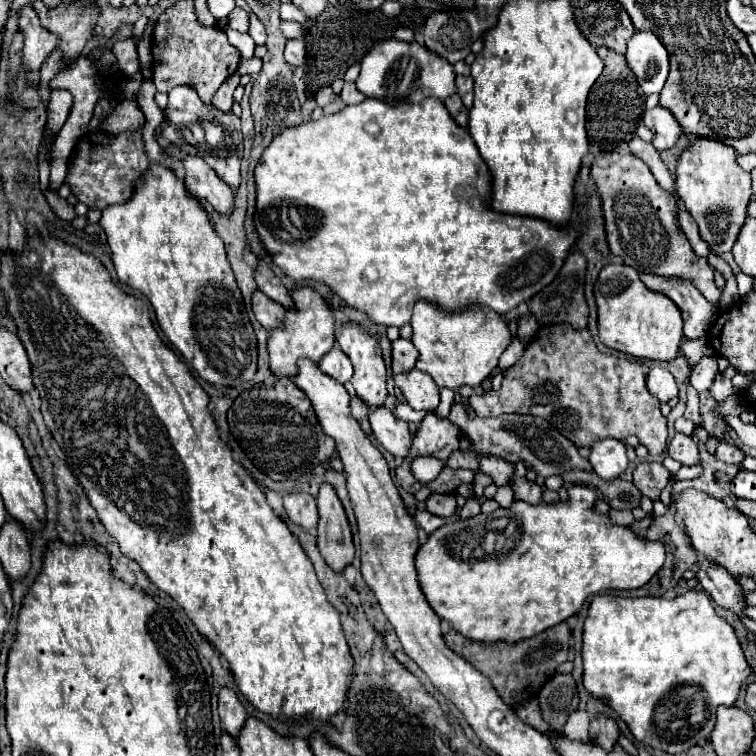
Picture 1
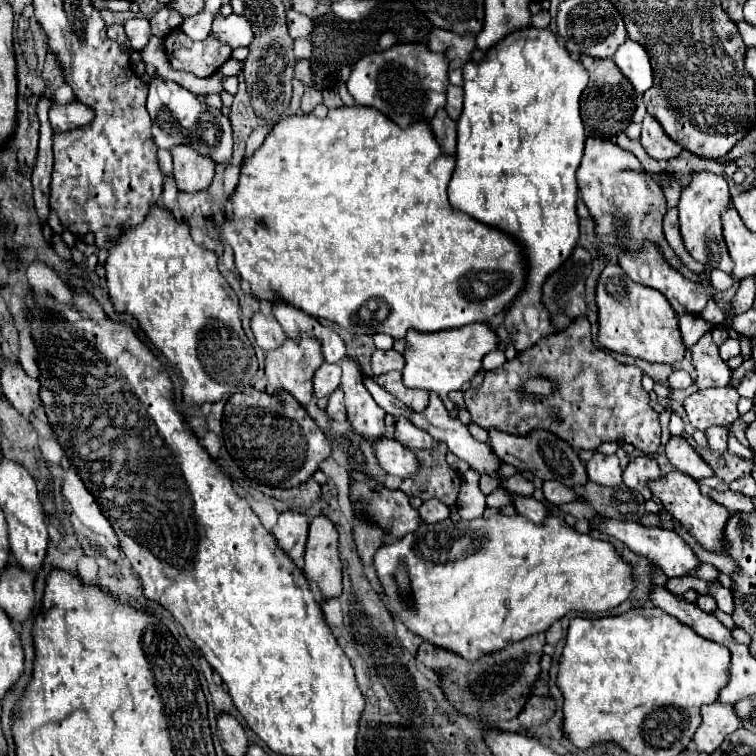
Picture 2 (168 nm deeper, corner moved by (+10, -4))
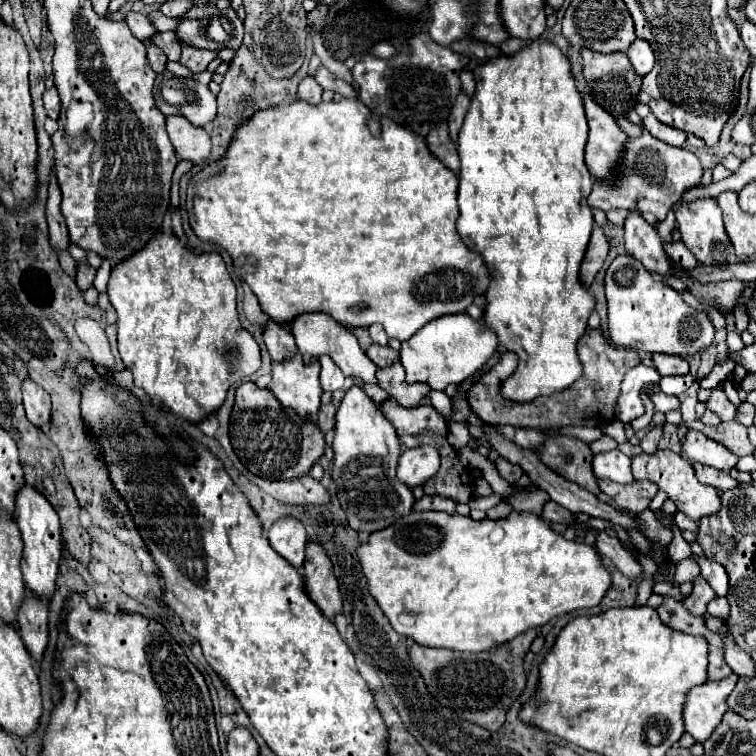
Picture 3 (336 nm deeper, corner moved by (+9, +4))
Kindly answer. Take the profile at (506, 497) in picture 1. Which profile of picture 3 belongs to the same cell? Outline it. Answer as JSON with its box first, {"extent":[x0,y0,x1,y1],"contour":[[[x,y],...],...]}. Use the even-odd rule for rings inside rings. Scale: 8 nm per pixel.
{"extent":[509,488,549,514],"contour":[[[541,488],[533,492],[521,492],[515,496],[509,496],[509,502],[515,512],[533,512],[533,514],[541,514],[541,508],[547,500],[549,496]]]}

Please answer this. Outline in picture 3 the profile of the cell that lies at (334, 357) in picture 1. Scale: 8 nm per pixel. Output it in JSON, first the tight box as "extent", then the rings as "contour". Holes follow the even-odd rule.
{"extent":[321,356,343,392],"contour":[[[321,356],[321,388],[325,392],[335,392],[339,388],[343,388],[343,372],[339,370],[339,366],[329,358],[329,356]]]}

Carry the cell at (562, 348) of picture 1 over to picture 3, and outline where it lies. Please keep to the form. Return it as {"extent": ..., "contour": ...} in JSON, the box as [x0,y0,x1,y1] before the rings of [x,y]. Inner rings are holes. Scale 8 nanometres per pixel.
{"extent":[467,328,641,430],"contour":[[[587,328],[585,334],[577,342],[577,354],[583,364],[583,376],[571,384],[567,390],[551,394],[551,396],[539,396],[531,402],[513,402],[507,400],[501,394],[501,384],[507,380],[517,366],[517,356],[515,352],[505,352],[501,360],[487,370],[485,374],[479,376],[477,382],[467,392],[469,406],[477,412],[477,416],[485,424],[509,424],[515,428],[533,428],[533,430],[543,430],[543,428],[565,428],[565,426],[591,426],[591,428],[601,428],[615,420],[615,406],[621,394],[621,382],[623,376],[629,368],[635,368],[641,364],[641,358],[637,356],[635,350],[625,350],[617,348],[611,342],[607,342],[601,334],[601,330]]]}

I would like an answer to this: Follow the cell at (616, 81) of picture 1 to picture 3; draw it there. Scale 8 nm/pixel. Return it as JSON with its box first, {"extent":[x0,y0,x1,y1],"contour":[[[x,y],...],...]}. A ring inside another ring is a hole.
{"extent":[581,48,641,120],"contour":[[[587,48],[581,50],[583,56],[583,74],[587,82],[587,90],[591,98],[605,110],[609,112],[615,120],[625,118],[637,104],[637,92],[641,88],[641,76],[633,72],[631,62],[627,60],[625,54],[599,54],[591,52]]]}

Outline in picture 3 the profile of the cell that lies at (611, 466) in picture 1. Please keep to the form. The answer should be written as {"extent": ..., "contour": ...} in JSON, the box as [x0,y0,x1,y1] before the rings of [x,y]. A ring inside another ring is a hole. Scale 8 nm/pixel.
{"extent":[593,450,633,484],"contour":[[[609,450],[601,452],[593,458],[593,472],[595,476],[627,484],[633,480],[631,474],[631,460],[621,452],[621,450]]]}

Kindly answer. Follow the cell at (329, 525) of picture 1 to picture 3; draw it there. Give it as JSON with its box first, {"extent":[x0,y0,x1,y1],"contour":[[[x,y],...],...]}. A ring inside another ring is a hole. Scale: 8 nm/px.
{"extent":[303,542,341,618],"contour":[[[309,542],[305,548],[305,564],[303,564],[305,588],[309,598],[321,608],[327,618],[333,618],[341,612],[341,592],[337,578],[333,574],[331,558],[319,542]]]}

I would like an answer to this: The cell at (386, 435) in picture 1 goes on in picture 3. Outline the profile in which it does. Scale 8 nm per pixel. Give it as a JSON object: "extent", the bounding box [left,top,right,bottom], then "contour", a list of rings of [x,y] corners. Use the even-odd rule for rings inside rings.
{"extent":[397,446,439,486],"contour":[[[431,446],[403,448],[399,454],[397,476],[407,486],[427,482],[439,470],[439,452]]]}

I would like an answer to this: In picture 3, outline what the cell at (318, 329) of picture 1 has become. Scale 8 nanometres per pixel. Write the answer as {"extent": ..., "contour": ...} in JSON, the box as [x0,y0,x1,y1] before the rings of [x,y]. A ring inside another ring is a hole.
{"extent":[269,354,321,418],"contour":[[[301,354],[293,358],[275,362],[271,370],[273,378],[269,390],[283,406],[291,406],[299,416],[317,418],[321,406],[321,386],[319,386],[319,362],[303,364]]]}

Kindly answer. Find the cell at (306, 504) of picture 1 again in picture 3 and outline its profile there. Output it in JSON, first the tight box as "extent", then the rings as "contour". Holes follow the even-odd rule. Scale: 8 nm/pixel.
{"extent":[267,516,307,568],"contour":[[[283,516],[277,520],[269,532],[267,538],[277,554],[281,554],[287,562],[291,562],[295,568],[303,566],[305,560],[305,544],[307,544],[307,532],[305,526],[299,524],[295,516]]]}

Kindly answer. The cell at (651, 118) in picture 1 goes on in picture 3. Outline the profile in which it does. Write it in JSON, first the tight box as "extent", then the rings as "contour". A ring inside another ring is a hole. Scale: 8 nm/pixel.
{"extent":[643,114,687,148],"contour":[[[649,114],[647,118],[643,118],[643,128],[647,128],[647,132],[651,136],[655,136],[657,140],[663,140],[663,142],[667,142],[671,146],[677,146],[677,148],[681,148],[685,144],[685,140],[687,140],[687,134],[685,132],[675,130],[671,126],[665,126],[653,114]]]}

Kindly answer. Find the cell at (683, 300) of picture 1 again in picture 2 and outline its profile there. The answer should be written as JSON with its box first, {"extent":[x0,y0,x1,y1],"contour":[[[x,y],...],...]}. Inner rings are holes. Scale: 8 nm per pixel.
{"extent":[618,244,734,314],"contour":[[[642,244],[642,248],[636,252],[620,252],[618,262],[634,282],[662,292],[668,298],[668,302],[672,304],[672,308],[676,310],[676,314],[682,314],[682,312],[700,314],[700,310],[706,308],[710,298],[714,298],[718,292],[724,292],[726,288],[730,288],[734,284],[734,278],[730,274],[724,274],[722,270],[712,270],[708,286],[704,286],[702,282],[692,282],[692,280],[684,278],[676,268],[670,268],[670,264],[666,264],[666,258],[662,256],[662,252],[658,252],[656,244]]]}

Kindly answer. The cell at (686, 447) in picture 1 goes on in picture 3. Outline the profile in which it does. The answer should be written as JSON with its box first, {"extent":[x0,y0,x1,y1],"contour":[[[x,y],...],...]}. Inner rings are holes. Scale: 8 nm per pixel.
{"extent":[681,430,737,472],"contour":[[[689,430],[687,436],[683,438],[681,454],[689,462],[713,466],[713,468],[719,468],[723,472],[729,472],[737,462],[737,456],[733,452],[727,452],[727,448],[723,448],[721,444],[715,444],[715,440],[707,438],[695,430]]]}

